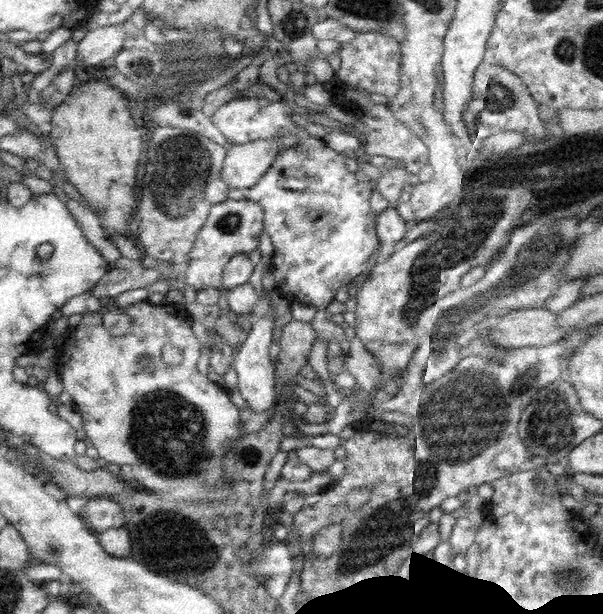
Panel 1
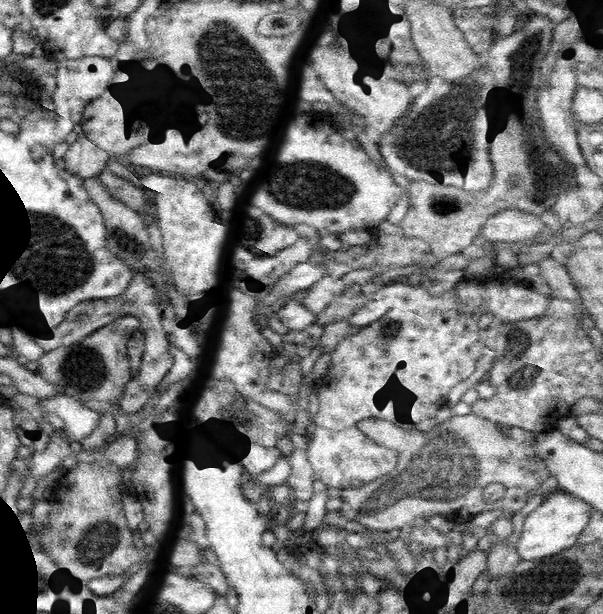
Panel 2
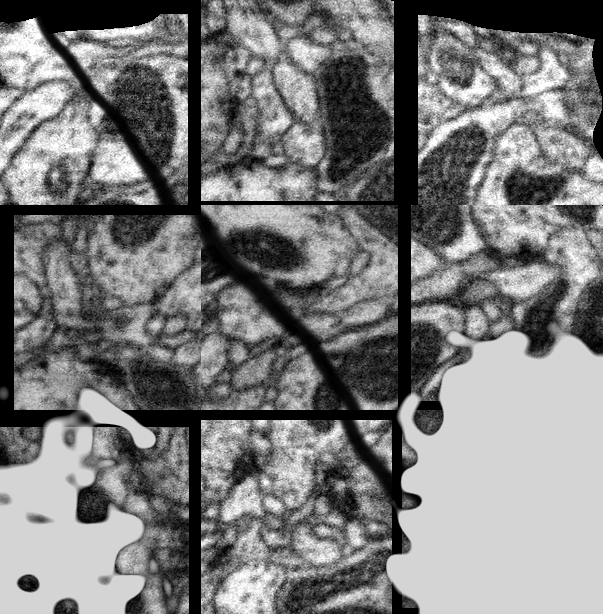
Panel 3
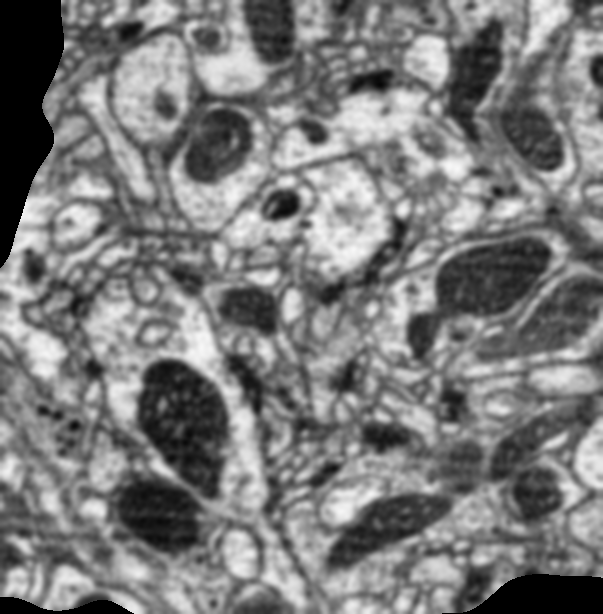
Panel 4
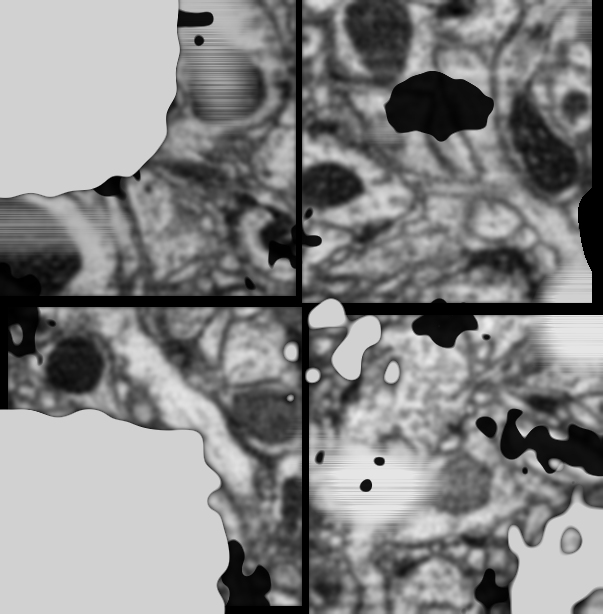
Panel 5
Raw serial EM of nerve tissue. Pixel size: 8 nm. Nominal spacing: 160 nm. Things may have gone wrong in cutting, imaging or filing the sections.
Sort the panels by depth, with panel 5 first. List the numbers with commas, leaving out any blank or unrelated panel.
5, 2, 3, 4, 1

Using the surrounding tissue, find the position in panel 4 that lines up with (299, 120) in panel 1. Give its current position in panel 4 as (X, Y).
(351, 113)

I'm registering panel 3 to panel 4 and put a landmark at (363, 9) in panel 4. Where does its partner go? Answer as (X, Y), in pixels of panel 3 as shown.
(243, 94)

